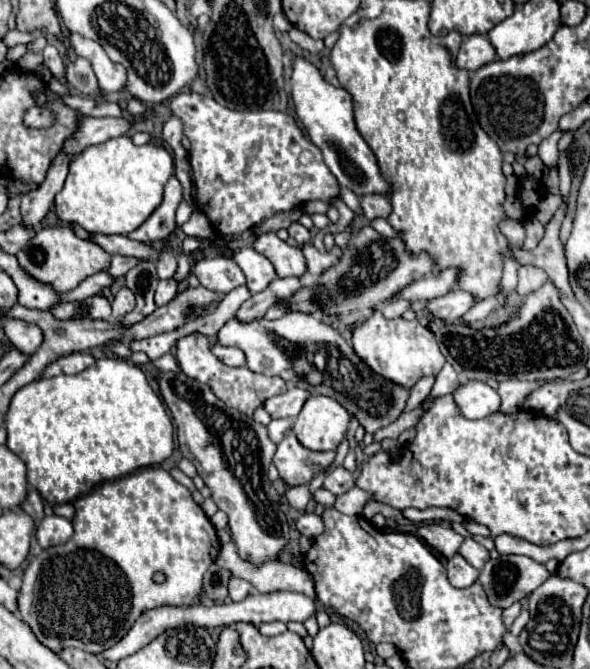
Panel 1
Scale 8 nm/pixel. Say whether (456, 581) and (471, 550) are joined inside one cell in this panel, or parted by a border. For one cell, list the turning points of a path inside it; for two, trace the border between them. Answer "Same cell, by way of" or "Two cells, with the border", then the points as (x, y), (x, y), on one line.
Two cells, with the border (458, 554), (461, 554), (473, 567), (476, 567), (478, 570), (480, 570)

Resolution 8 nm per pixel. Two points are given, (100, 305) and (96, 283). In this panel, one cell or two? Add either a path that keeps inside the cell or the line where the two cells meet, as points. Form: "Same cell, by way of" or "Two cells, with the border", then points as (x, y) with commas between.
Two cells, with the border (80, 302), (83, 299), (90, 297), (91, 295), (98, 295), (99, 293), (105, 292)

